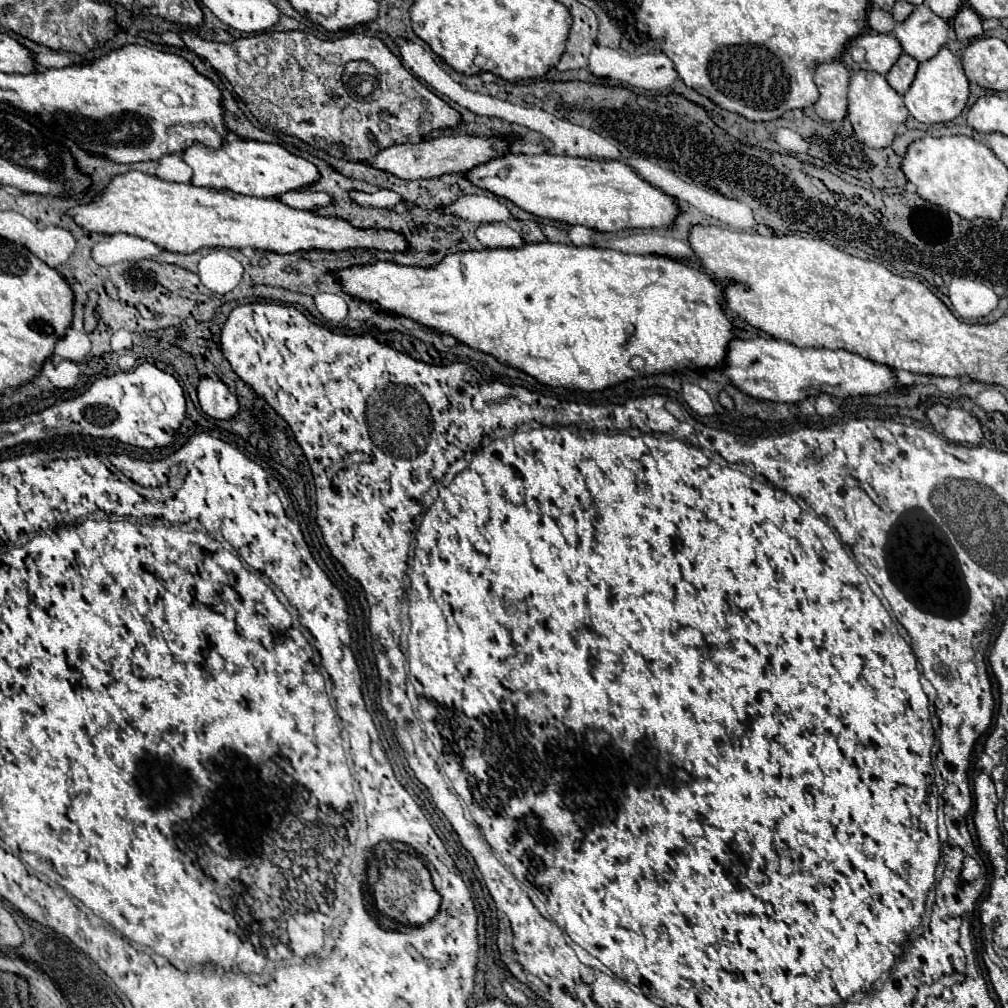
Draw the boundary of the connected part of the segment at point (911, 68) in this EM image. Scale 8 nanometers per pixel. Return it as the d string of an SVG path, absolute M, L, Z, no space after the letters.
M902 54L902 56L898 58L898 62L896 62L896 64L890 68L890 72L886 74L886 80L888 80L888 84L890 84L898 94L904 94L904 92L910 88L912 80L914 80L914 76L916 76L916 70L918 70L918 62L916 62L912 56Z

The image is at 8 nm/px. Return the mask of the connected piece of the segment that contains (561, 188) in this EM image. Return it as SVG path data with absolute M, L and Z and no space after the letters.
M506 154L474 166L466 180L496 196L514 202L534 216L582 224L598 232L620 232L630 228L670 228L676 206L670 196L642 180L628 164L618 160L588 160L566 154Z

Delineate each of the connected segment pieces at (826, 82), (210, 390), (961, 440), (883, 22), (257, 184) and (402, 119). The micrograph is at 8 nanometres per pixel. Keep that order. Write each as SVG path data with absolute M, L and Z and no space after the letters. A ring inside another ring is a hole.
M842 62L820 64L814 72L814 82L820 90L820 98L814 104L816 114L826 122L838 122L846 116L848 108L848 82L850 74Z
M204 376L198 384L198 402L200 408L218 420L228 420L238 412L238 400L232 396L220 380Z
M932 404L926 410L926 416L932 422L934 430L950 442L958 442L958 444L982 442L980 422L962 408L948 408L944 404Z
M872 8L870 14L868 14L868 26L870 26L874 32L888 34L888 32L892 32L892 28L894 28L894 18L892 18L886 10Z
M256 140L224 142L220 148L208 148L200 142L194 142L182 152L182 160L194 170L190 178L192 186L230 190L244 196L276 198L278 194L304 188L306 184L318 180L318 168L312 162L290 154L280 144L268 144Z
M186 32L182 40L190 50L206 58L218 72L226 76L234 92L240 96L240 100L248 106L248 110L256 116L260 124L264 124L270 130L300 138L302 142L342 160L366 162L372 160L382 148L388 148L390 144L404 144L404 142L416 144L432 130L458 128L462 122L462 116L452 106L448 106L440 96L428 90L414 74L410 74L402 66L402 62L390 52L390 48L376 36L348 34L340 40L318 40L316 36L306 32L262 32L238 38L232 44L216 44L198 38L194 32ZM350 60L370 62L380 72L382 78L380 96L372 104L356 102L346 94L342 74Z

